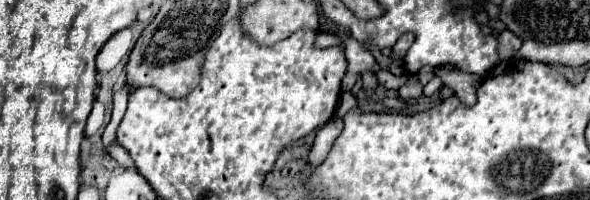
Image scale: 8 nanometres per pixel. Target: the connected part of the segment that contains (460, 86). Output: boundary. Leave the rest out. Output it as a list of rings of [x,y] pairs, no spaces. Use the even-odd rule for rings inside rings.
[[[438,67],[438,69],[434,69],[434,73],[442,79],[442,83],[446,87],[454,89],[454,93],[458,95],[458,99],[464,105],[472,107],[476,103],[476,89],[482,83],[482,79],[478,75],[456,71],[454,67]]]

